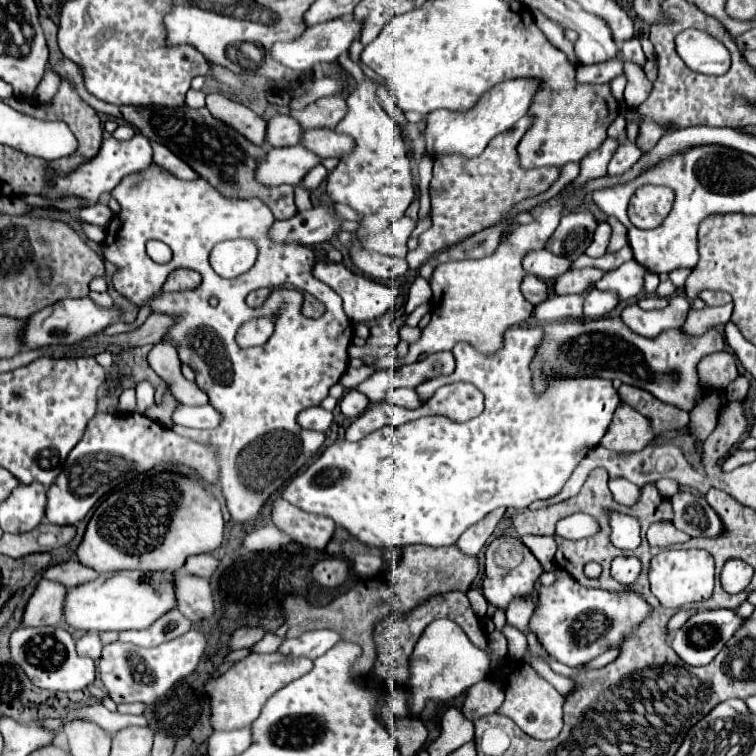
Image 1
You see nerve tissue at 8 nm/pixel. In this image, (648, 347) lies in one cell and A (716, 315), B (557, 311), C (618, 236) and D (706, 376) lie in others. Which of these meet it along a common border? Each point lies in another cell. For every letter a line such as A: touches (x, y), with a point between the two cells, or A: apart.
A: touches (698, 333)
B: touches (563, 319)
C: apart
D: touches (700, 360)

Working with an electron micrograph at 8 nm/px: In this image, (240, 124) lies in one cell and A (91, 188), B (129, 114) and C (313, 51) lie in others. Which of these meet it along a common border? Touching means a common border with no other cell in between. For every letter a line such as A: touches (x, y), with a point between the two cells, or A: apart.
A: apart
B: touches (234, 128)
C: apart

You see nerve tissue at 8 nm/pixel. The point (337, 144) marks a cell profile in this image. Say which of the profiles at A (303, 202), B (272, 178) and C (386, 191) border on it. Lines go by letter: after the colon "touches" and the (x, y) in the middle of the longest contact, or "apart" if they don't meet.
A: apart
B: touches (311, 151)
C: touches (350, 137)

